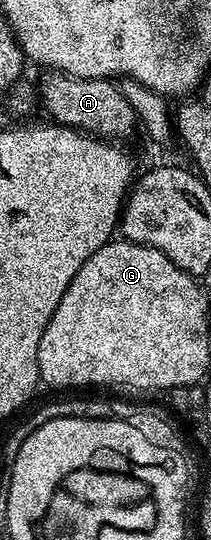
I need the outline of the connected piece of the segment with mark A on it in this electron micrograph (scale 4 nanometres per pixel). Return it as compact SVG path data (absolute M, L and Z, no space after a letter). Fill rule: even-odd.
M59 72L45 75L40 82L40 98L48 109L47 117L53 123L105 140L124 140L120 138L126 137L132 129L137 129L138 119L134 108L119 92L115 81L107 78L72 78Z

